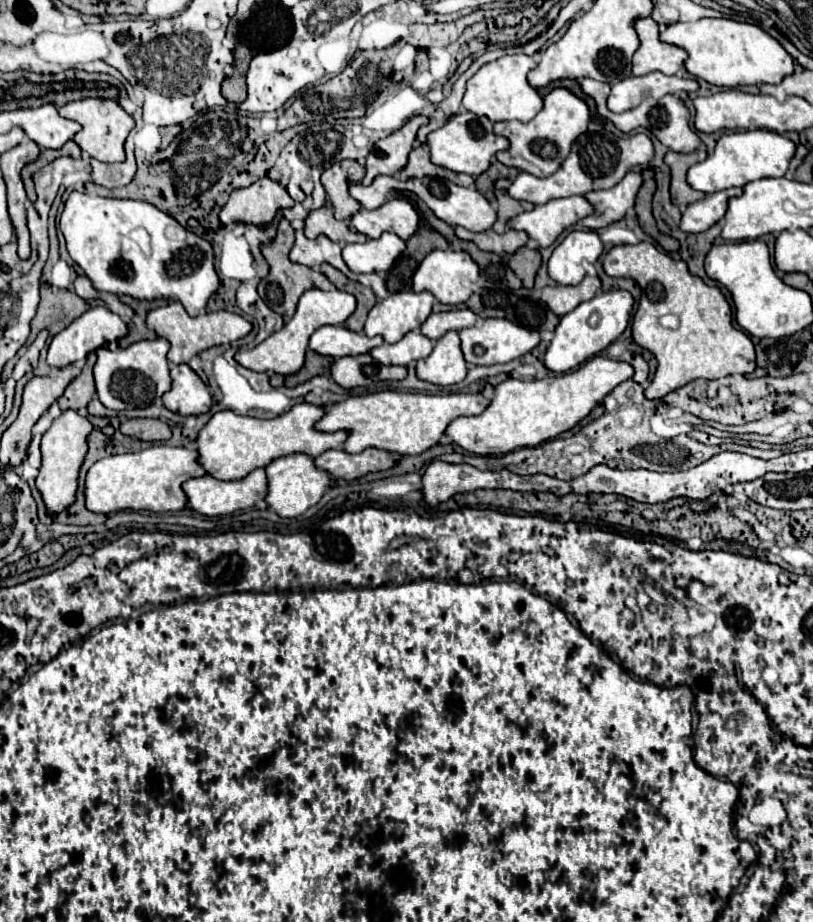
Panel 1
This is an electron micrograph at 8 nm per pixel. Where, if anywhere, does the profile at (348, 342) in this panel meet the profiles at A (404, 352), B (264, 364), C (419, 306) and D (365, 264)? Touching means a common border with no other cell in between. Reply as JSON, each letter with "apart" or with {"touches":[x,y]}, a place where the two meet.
{"A":{"touches":[376,346]},"B":{"touches":[319,328]},"C":{"touches":[374,336]},"D":"apart"}

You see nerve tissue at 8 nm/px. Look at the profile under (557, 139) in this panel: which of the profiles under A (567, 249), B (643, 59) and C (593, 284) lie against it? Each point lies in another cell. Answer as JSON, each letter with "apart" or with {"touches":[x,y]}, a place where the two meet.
{"A":"apart","B":"apart","C":"apart"}

